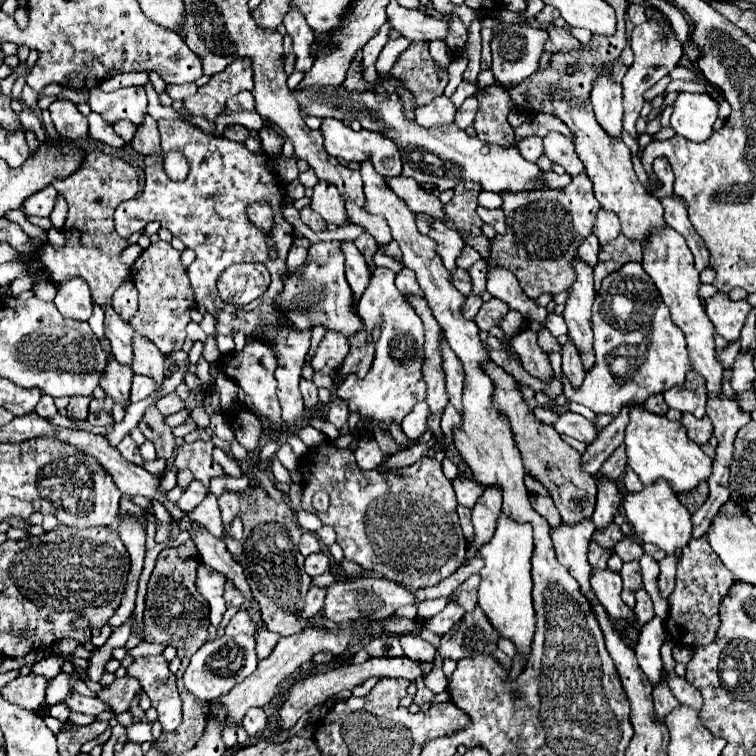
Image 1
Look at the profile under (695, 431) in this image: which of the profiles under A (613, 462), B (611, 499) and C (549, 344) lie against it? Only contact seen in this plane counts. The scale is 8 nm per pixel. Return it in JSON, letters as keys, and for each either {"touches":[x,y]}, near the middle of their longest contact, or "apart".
{"A":"apart","B":"apart","C":"apart"}

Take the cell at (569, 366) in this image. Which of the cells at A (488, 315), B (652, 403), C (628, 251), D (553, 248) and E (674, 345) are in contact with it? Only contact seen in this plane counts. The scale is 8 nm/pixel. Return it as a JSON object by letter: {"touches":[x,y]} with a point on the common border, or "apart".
{"A":"apart","B":"apart","C":"apart","D":"apart","E":{"touches":[581,382]}}

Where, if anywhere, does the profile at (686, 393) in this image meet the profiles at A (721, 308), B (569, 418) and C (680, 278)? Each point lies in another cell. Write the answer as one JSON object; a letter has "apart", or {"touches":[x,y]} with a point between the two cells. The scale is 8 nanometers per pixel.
{"A":"apart","B":"apart","C":{"touches":[703,379]}}

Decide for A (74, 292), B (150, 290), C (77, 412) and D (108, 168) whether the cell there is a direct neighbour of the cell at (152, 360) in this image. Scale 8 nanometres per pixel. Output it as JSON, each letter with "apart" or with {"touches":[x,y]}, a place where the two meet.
{"A":"apart","B":{"touches":[151,341]},"C":"apart","D":{"touches":[132,348]}}

